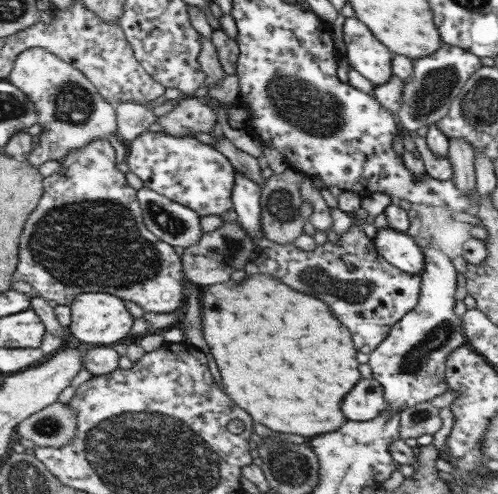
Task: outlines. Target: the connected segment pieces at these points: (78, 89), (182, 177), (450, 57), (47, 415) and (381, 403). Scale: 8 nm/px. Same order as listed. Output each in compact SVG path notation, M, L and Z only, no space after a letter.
M31 48L20 55L7 80L26 92L39 112L42 133L26 159L32 165L38 167L49 160L66 159L73 151L90 146L94 140L109 138L111 134L122 140L118 132L116 106L99 92L99 88L81 70L47 49Z
M145 131L127 144L129 170L133 171L143 182L145 188L159 192L163 196L196 210L201 216L219 215L225 221L238 222L238 212L234 205L234 186L236 168L234 164L213 145L204 144L194 137L178 137L165 132Z
M444 43L433 54L411 59L412 73L406 82L402 83L401 106L394 117L399 129L413 133L421 126L433 125L443 119L449 111L450 99L455 97L469 76L482 66L479 59L467 50Z
M57 402L37 411L18 424L17 437L31 440L36 447L67 447L78 430L78 416L68 403Z
M360 378L355 388L347 392L347 400L343 400L343 416L350 421L368 421L387 410L388 404L383 398L381 385L373 378Z

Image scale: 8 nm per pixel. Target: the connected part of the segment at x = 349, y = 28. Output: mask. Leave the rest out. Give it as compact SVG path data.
M347 18L342 28L345 62L367 78L373 86L387 82L392 75L390 60L393 54L359 20Z

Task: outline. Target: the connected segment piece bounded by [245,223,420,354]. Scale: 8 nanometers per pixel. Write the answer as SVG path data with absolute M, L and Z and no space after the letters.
M357 223L338 235L336 244L326 241L307 253L295 248L295 243L285 246L263 237L257 240L246 275L270 274L285 284L291 284L299 292L317 296L325 301L353 338L353 346L363 354L369 354L387 336L390 326L409 312L418 301L419 275L412 275L389 264L375 250Z

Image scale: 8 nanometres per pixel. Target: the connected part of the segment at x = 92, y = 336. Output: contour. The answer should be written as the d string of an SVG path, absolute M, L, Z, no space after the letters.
M86 292L76 296L72 308L72 323L69 331L80 342L97 345L112 346L131 334L135 318L127 310L125 302L118 296L105 292Z

